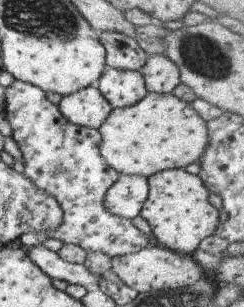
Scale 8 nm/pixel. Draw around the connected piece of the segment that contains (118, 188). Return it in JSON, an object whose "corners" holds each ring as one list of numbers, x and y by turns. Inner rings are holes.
{"corners":[[119,175,115,184,107,190,104,205,107,210,121,219,139,215,148,197,148,178,139,175]]}

